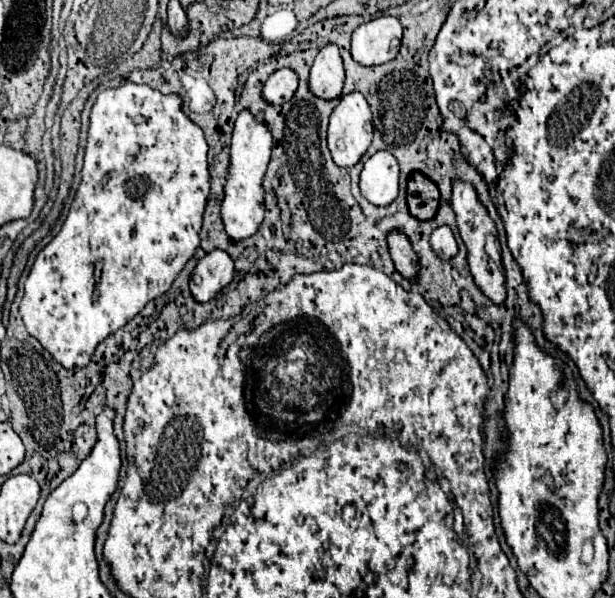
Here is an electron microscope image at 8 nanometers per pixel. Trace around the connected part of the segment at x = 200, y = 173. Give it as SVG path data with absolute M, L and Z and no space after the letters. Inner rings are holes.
M122 84L112 90L104 90L98 94L96 104L90 110L90 126L88 126L88 138L86 138L86 150L84 150L84 166L82 166L82 182L76 190L74 202L70 206L70 212L66 216L66 222L62 224L60 232L40 250L40 254L34 260L34 266L28 274L28 280L24 284L24 298L20 302L20 316L24 320L26 330L38 338L38 342L52 354L52 358L62 364L68 370L78 370L88 366L96 346L106 340L110 334L114 334L118 328L122 328L128 320L132 320L150 300L162 296L170 290L174 278L180 274L184 264L194 256L200 238L198 232L202 228L202 214L210 196L210 172L208 172L208 146L206 138L200 126L196 126L184 112L182 112L182 98L178 94L162 94L158 90L152 90L144 84Z

